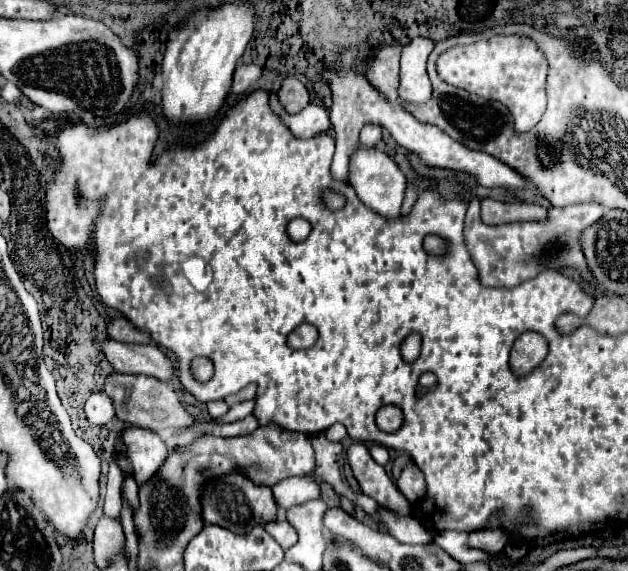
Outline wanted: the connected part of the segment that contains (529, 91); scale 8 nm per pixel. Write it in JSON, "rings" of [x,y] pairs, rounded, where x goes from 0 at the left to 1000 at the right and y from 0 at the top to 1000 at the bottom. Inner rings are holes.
{"rings":[[[785,61],[750,79],[728,79],[705,89],[696,103],[699,135],[763,170],[807,184],[817,205],[820,233],[846,229],[868,194],[868,138],[871,103],[846,65],[836,61]]]}

